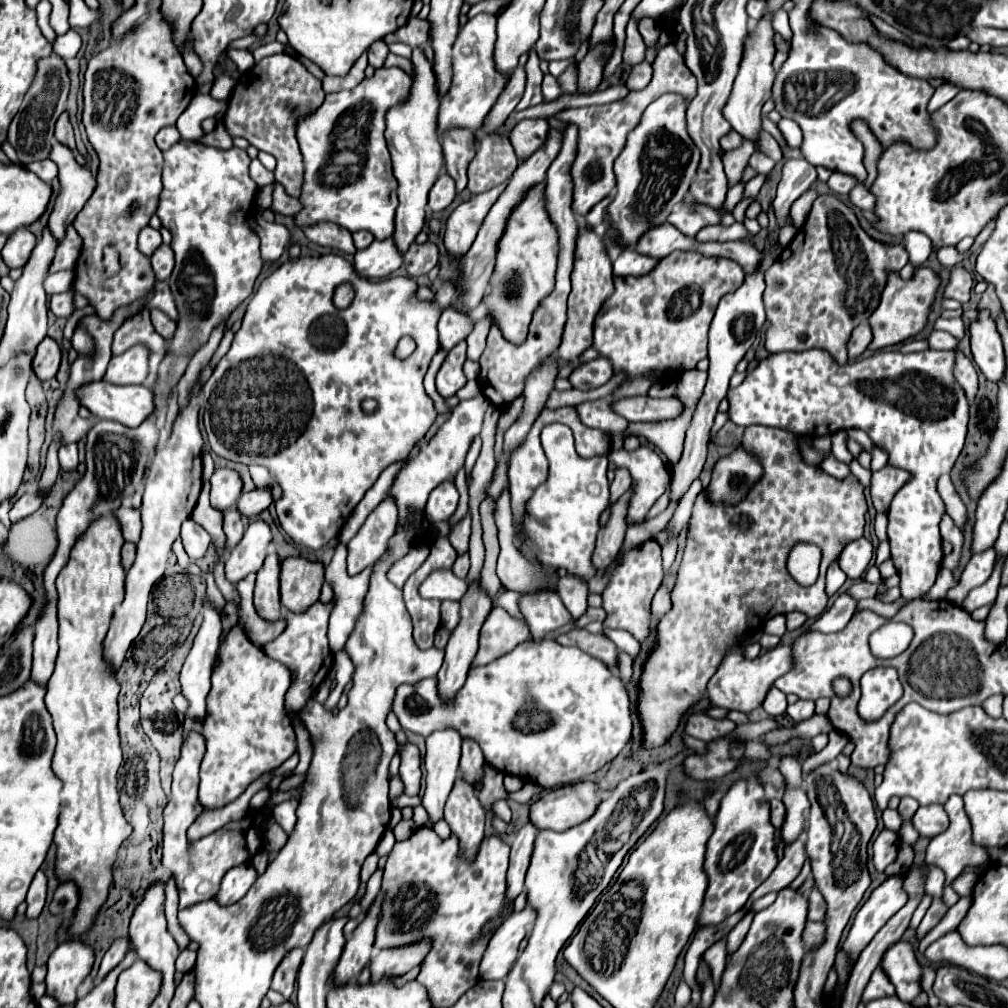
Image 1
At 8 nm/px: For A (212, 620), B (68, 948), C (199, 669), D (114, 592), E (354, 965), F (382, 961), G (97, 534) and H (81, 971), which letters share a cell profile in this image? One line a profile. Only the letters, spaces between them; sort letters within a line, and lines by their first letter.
A C
B H
D G
E
F

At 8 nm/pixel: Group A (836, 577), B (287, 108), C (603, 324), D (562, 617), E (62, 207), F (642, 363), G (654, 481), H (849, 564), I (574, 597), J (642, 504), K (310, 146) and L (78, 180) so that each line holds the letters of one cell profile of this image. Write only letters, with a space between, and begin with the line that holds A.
A
B
C F
D
E L
G J
H
I
K

